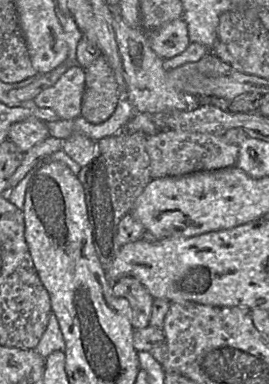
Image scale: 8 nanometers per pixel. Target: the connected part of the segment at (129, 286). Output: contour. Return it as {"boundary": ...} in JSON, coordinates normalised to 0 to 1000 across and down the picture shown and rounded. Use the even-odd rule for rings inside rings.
{"boundary":[[[461,719],[416,737],[431,773],[465,776],[480,792],[480,826],[498,859],[558,846],[558,820],[576,776],[506,724]]]}

